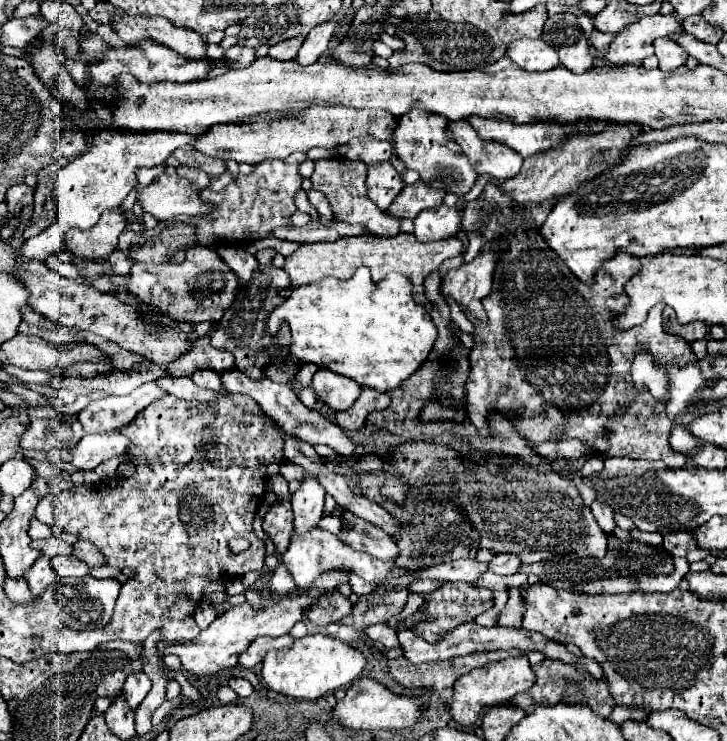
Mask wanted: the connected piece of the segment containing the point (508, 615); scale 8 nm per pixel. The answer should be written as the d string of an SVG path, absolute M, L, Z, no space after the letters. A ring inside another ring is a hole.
M510 588L508 594L510 594L510 598L508 598L508 604L504 606L504 610L500 612L498 626L518 628L520 626L520 588Z

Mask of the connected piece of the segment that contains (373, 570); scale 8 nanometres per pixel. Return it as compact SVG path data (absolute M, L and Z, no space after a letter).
M320 528L308 532L306 536L292 536L288 550L280 556L280 562L288 568L288 572L292 574L296 588L308 588L312 586L312 582L328 570L348 570L358 574L362 580L366 582L382 582L386 576L402 576L404 570L396 568L394 562L380 562L378 558L372 558L366 552L356 552L350 546L342 544L338 540L338 536L324 532Z

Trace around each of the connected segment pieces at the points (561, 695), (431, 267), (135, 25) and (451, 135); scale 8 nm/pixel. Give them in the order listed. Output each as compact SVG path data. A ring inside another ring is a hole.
M542 660L534 666L536 672L536 684L526 692L526 696L534 702L532 706L544 704L544 706L554 706L554 704L588 704L594 714L608 718L608 714L614 710L614 698L608 694L606 684L596 680L592 674L586 670L574 668L570 664L564 664L562 660Z
M362 234L362 236L348 236L340 238L336 242L318 242L318 244L302 244L294 254L286 258L284 270L290 276L292 286L302 286L310 282L320 282L324 276L334 278L350 278L360 266L368 266L372 270L372 280L386 278L388 272L400 272L406 278L410 278L414 286L414 298L422 306L430 306L430 300L424 296L424 280L430 272L438 270L438 266L452 258L462 256L464 246L456 236L438 240L438 242L418 242L414 234L396 234L388 238L380 238L374 234Z
M114 14L112 16L112 26L116 28L118 36L126 44L138 44L140 40L152 38L152 40L172 48L174 52L178 52L184 58L192 58L192 60L194 58L196 60L208 58L206 44L204 44L200 34L196 34L194 30L174 26L166 18L160 18L160 16L144 18L144 16Z
M466 120L450 122L446 128L446 136L460 146L478 174L490 174L502 182L520 172L522 156L516 154L516 150L504 146L502 142L482 140L476 128Z

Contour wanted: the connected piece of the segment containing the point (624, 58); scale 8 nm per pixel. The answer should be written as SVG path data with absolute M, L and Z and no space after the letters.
M650 16L642 18L634 24L628 24L624 30L616 34L612 40L608 52L602 56L606 64L618 66L618 64L640 64L644 58L652 56L654 48L652 42L658 36L672 36L672 34L684 34L680 20L676 16Z

